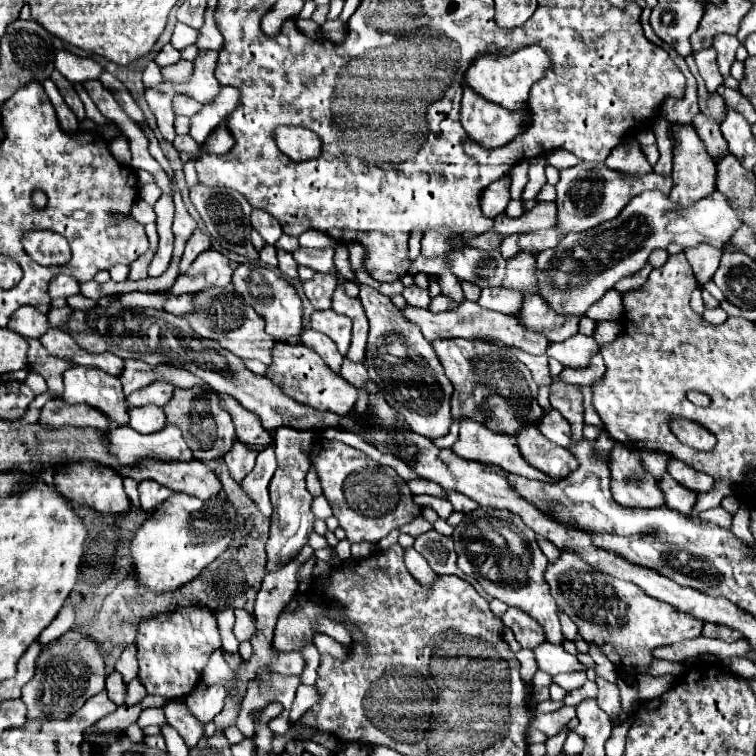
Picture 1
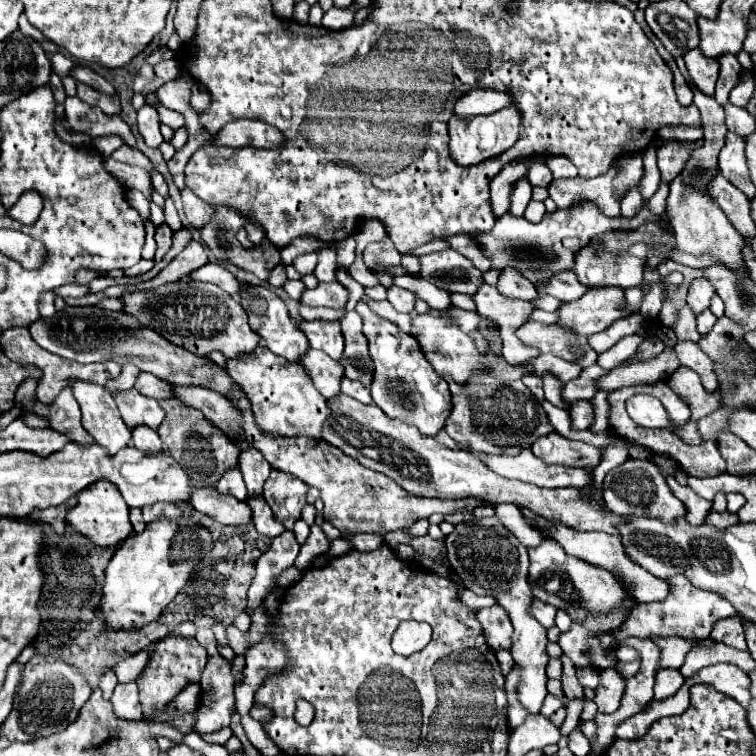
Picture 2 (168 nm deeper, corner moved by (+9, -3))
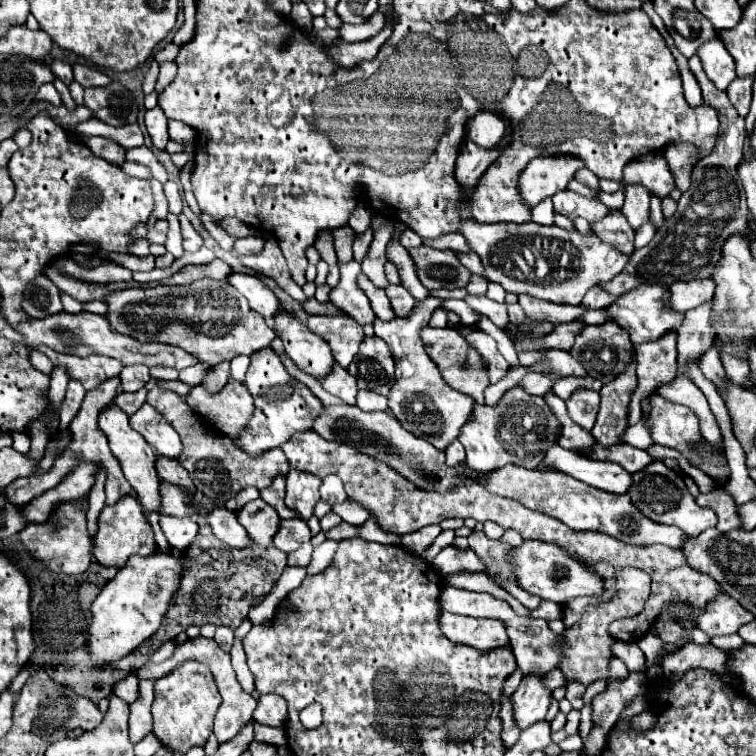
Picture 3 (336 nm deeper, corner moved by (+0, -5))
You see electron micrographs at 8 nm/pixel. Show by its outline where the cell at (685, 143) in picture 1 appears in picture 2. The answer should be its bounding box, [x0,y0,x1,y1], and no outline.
[665,177,747,277]

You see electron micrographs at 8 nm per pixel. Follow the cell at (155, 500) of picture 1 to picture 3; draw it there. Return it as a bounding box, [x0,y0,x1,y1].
[160,515,198,551]

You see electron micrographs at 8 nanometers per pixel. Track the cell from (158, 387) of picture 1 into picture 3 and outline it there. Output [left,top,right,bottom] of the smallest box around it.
[130,403,182,459]

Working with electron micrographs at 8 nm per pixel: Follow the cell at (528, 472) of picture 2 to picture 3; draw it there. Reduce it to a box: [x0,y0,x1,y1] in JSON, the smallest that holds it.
[536,445,630,493]

